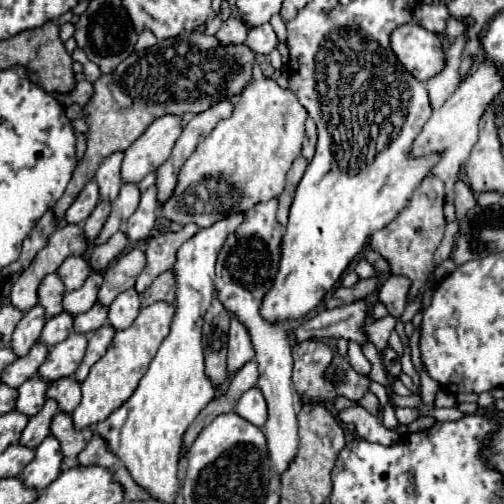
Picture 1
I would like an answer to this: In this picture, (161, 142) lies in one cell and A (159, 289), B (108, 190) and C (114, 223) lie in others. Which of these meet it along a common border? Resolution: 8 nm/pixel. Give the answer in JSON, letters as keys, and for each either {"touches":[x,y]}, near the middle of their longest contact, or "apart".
{"A":"apart","B":{"touches":[120,168]},"C":{"touches":[132,183]}}

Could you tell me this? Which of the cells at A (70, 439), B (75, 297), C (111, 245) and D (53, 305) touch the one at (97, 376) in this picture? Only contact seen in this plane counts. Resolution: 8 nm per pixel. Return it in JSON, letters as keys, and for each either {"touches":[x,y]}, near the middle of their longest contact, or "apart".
{"A":{"touches":[77,427]},"B":"apart","C":"apart","D":"apart"}

